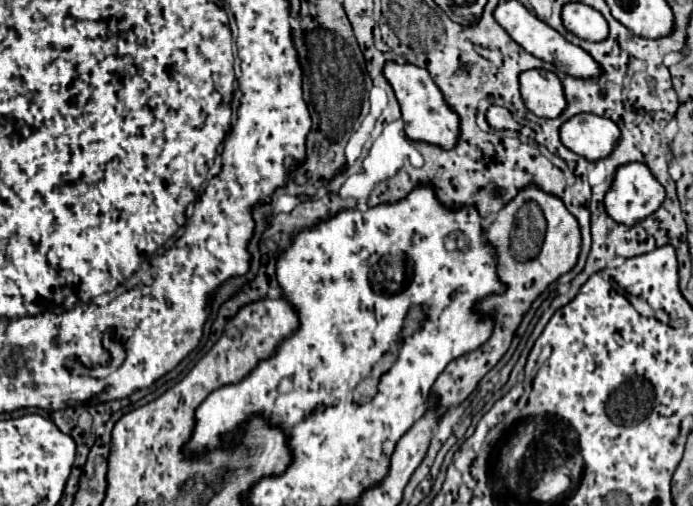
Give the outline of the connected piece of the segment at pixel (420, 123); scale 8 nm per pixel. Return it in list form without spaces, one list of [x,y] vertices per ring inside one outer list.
[[[387,62],[383,66],[383,74],[387,82],[391,84],[397,96],[397,102],[401,106],[401,114],[405,120],[405,134],[411,140],[425,140],[441,148],[453,148],[459,136],[459,118],[445,104],[443,94],[437,88],[437,84],[433,82],[431,74],[425,68],[419,68],[413,64],[397,64],[397,62]]]

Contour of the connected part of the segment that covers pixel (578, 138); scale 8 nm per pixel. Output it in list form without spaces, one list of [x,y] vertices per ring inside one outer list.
[[[575,114],[563,122],[559,130],[561,142],[587,160],[601,160],[609,156],[619,136],[617,124],[597,114]]]

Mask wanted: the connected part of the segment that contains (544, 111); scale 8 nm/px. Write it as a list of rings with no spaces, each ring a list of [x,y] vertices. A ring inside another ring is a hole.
[[[525,70],[519,74],[525,106],[541,118],[557,118],[565,108],[561,80],[549,70]]]

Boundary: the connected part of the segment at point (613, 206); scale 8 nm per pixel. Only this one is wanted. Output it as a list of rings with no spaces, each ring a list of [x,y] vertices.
[[[629,162],[615,170],[613,184],[605,194],[605,210],[618,223],[633,226],[636,222],[651,216],[665,200],[665,188],[653,178],[651,170],[643,162]]]

